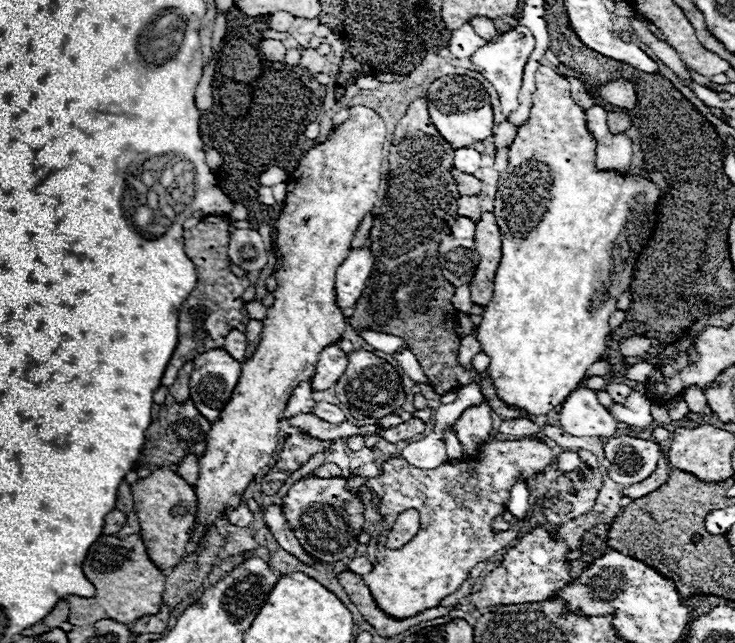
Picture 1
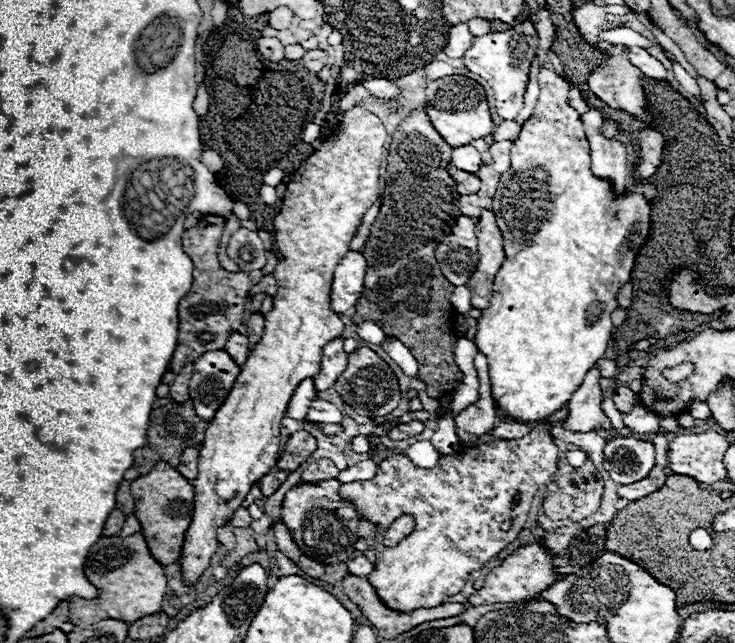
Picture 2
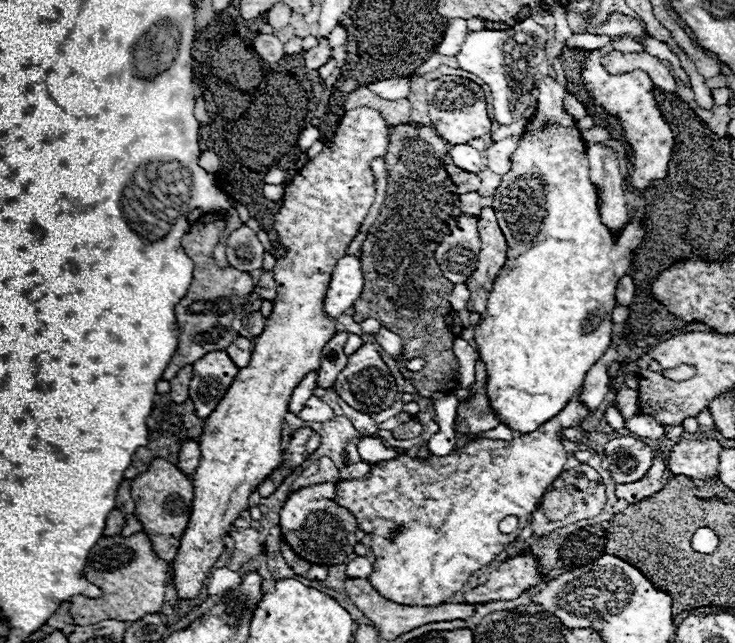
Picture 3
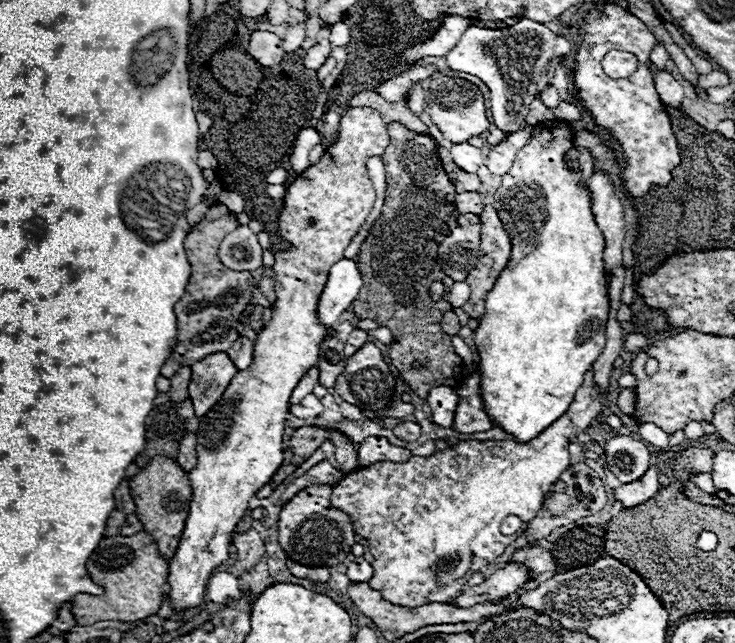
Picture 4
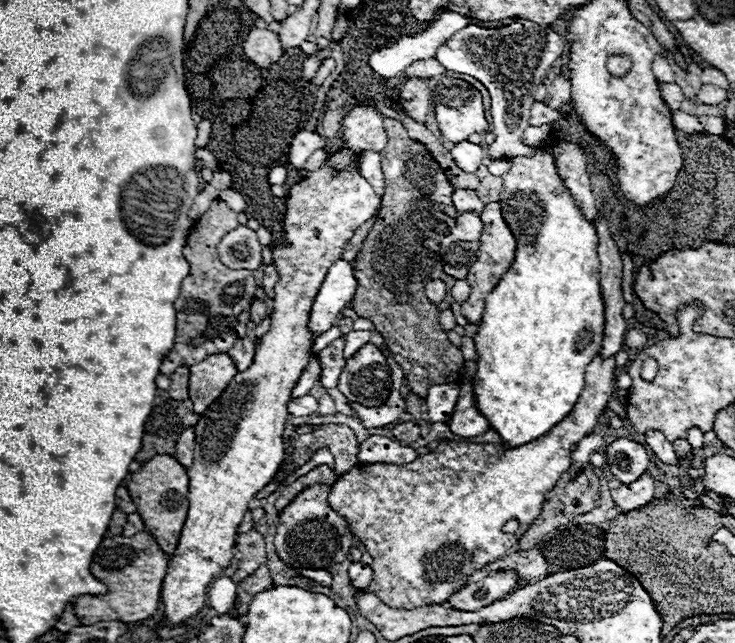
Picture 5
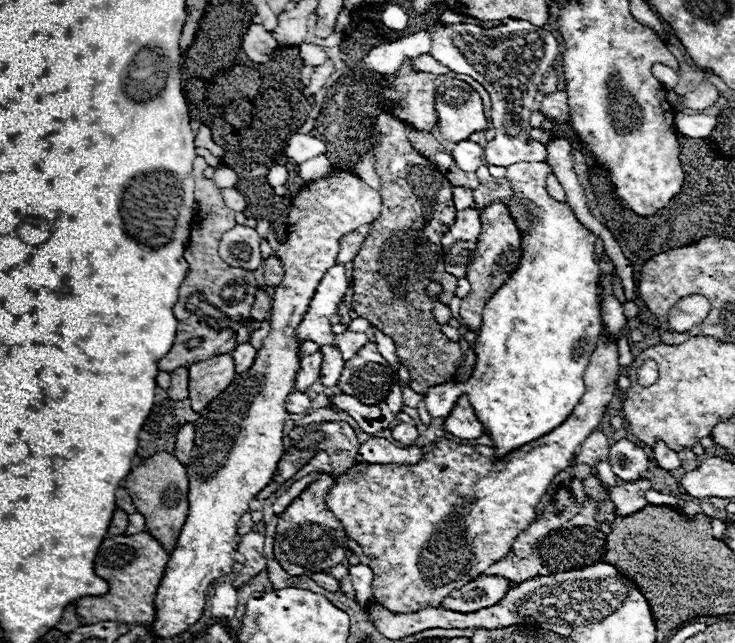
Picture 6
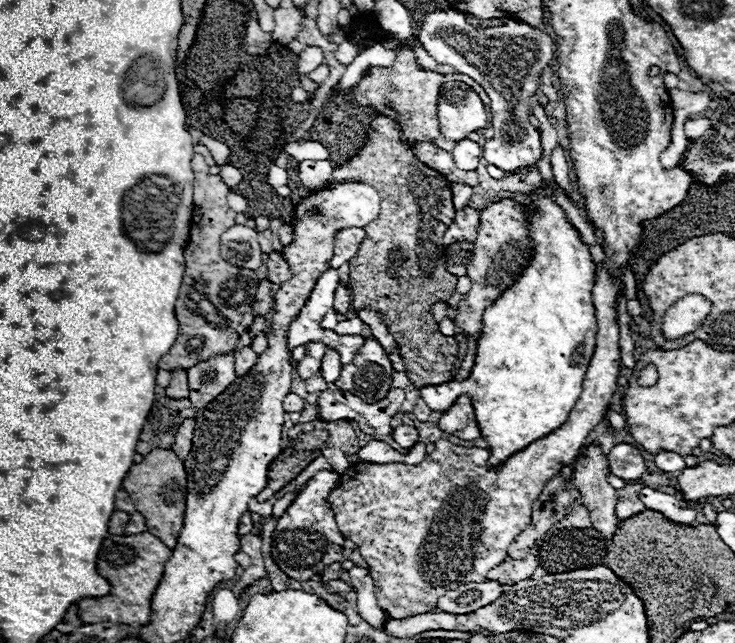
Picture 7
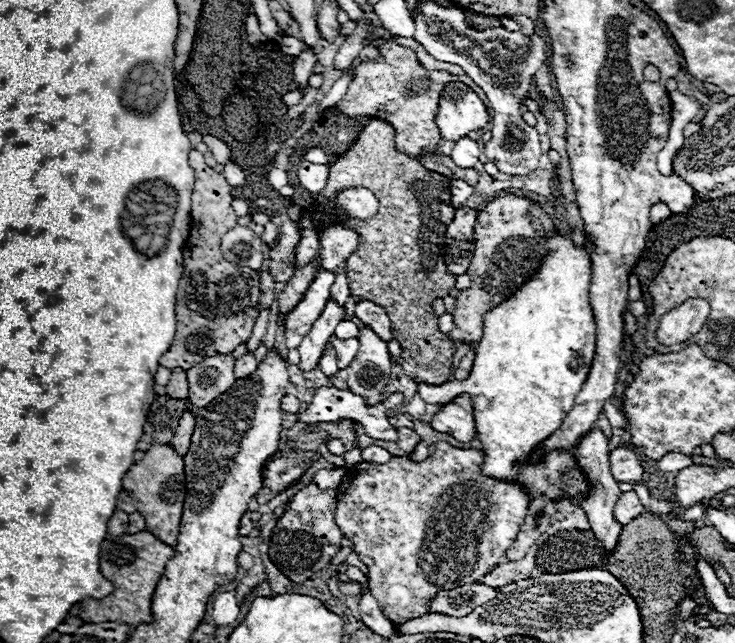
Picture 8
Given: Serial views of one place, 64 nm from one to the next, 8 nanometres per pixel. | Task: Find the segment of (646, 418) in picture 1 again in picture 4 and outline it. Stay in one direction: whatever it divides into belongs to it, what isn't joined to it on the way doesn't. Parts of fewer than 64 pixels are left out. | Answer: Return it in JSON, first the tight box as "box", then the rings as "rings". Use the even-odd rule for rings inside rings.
{"box":[638,422,668,452],"rings":[[[642,422],[642,424],[638,424],[638,434],[642,440],[652,444],[654,448],[668,452],[668,434],[662,428],[654,426],[652,422]]]}

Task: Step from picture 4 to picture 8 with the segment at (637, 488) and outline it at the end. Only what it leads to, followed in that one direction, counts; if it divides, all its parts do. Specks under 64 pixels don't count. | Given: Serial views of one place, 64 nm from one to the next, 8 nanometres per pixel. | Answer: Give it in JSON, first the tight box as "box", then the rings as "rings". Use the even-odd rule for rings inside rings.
{"box":[614,490,646,524],"rings":[[[634,490],[622,492],[622,494],[620,494],[620,500],[618,500],[618,504],[616,504],[616,510],[614,510],[616,520],[618,520],[620,524],[628,524],[628,522],[632,522],[632,518],[636,518],[638,514],[646,512],[646,508],[640,500],[638,500],[638,496],[636,496]]]}

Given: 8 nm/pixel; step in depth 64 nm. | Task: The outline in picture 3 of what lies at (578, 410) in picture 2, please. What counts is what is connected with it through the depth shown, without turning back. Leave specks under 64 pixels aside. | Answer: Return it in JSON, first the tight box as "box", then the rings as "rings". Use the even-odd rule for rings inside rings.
{"box":[580,346,618,414],"rings":[[[610,346],[606,350],[606,354],[588,370],[584,384],[582,384],[582,394],[580,394],[580,402],[590,410],[590,414],[594,414],[598,410],[598,406],[604,402],[604,396],[608,394],[608,372],[606,368],[616,360],[618,352],[614,346]]]}

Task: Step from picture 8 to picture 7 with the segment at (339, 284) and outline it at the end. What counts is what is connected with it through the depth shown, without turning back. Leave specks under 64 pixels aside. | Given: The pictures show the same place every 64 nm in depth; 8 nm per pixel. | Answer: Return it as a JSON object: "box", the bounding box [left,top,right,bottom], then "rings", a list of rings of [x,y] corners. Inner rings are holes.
{"box":[334,282,350,310],"rings":[[[340,282],[340,290],[336,292],[336,306],[334,306],[334,310],[348,310],[350,308],[350,296],[348,296],[348,292],[346,292],[346,284],[344,282]]]}

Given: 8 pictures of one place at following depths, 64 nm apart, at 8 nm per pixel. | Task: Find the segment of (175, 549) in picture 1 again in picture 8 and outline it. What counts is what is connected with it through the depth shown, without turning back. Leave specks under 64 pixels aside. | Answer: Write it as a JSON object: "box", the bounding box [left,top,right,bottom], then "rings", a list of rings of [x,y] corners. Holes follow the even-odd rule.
{"box":[122,446,186,546],"rings":[[[152,446],[144,460],[134,462],[122,478],[122,488],[138,500],[136,510],[146,518],[146,530],[154,534],[158,540],[168,546],[176,546],[176,538],[180,532],[182,506],[186,496],[186,476],[184,476],[184,460],[172,446]]]}

